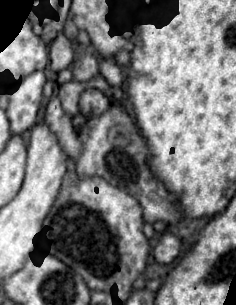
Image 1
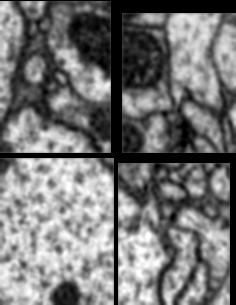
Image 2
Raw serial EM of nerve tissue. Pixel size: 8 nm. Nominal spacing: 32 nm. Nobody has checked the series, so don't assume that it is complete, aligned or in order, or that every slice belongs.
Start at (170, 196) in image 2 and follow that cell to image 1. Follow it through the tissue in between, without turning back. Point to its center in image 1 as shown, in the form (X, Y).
(110, 70)

